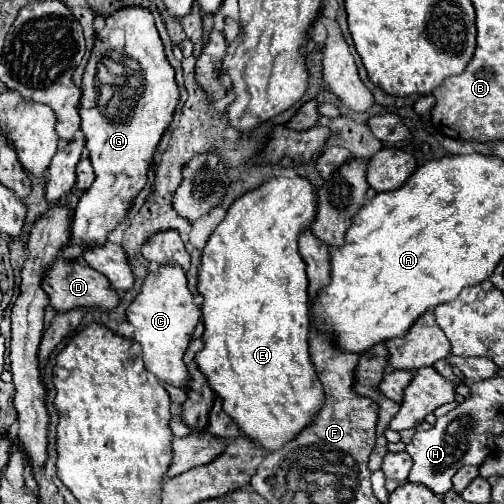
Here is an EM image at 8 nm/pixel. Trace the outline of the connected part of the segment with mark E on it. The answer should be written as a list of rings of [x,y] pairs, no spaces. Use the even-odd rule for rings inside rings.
[[[274,176],[268,182],[260,184],[258,188],[246,192],[244,196],[240,196],[230,208],[226,218],[218,224],[218,228],[214,230],[214,234],[210,236],[208,244],[202,250],[202,266],[198,270],[198,290],[204,296],[202,302],[202,320],[204,320],[204,348],[196,354],[196,364],[202,370],[202,374],[208,378],[212,390],[222,398],[222,406],[224,412],[228,416],[232,416],[232,420],[240,426],[240,430],[250,436],[252,440],[256,440],[258,444],[262,444],[268,450],[280,450],[292,436],[296,436],[302,428],[306,428],[312,422],[314,412],[320,410],[320,406],[324,404],[324,392],[322,392],[322,384],[318,380],[314,362],[310,358],[310,346],[308,346],[308,330],[310,330],[310,300],[308,300],[308,278],[306,278],[306,264],[298,252],[298,238],[304,230],[308,230],[312,226],[312,222],[316,220],[316,186],[304,178],[304,176],[294,176],[294,178],[286,178],[286,176]],[[270,200],[278,200],[280,202],[280,210],[276,210],[276,206],[268,206],[272,204]]]

